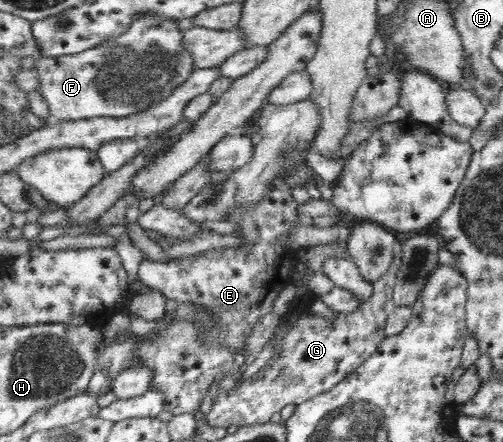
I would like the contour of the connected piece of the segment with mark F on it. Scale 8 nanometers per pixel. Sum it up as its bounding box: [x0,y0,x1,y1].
[34,17,195,122]

